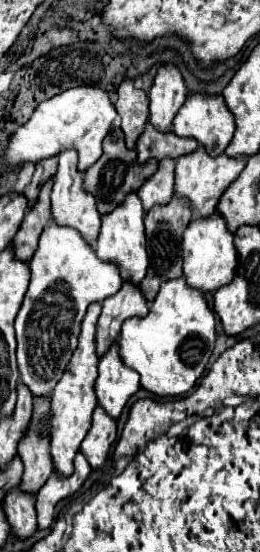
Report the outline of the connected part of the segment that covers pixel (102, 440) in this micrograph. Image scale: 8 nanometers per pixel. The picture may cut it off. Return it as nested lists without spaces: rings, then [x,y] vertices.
[[[100,408],[94,410],[92,430],[86,434],[80,450],[88,458],[88,464],[92,470],[98,470],[104,466],[110,446],[116,440],[116,422],[108,418],[108,414],[100,414]]]

